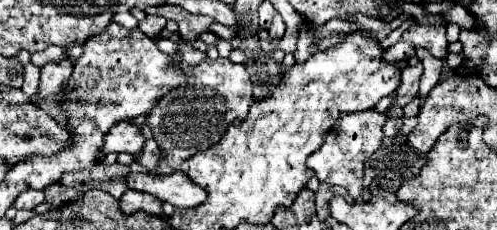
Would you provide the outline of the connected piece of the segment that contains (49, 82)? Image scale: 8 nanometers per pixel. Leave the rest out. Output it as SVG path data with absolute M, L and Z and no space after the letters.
M63 58L57 64L47 64L41 68L41 82L37 90L37 98L49 98L55 96L63 90L63 86L67 84L69 76L71 76L71 62L69 58Z

